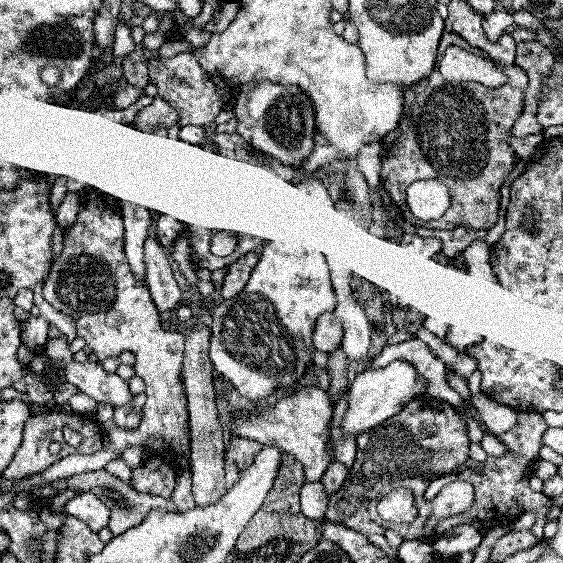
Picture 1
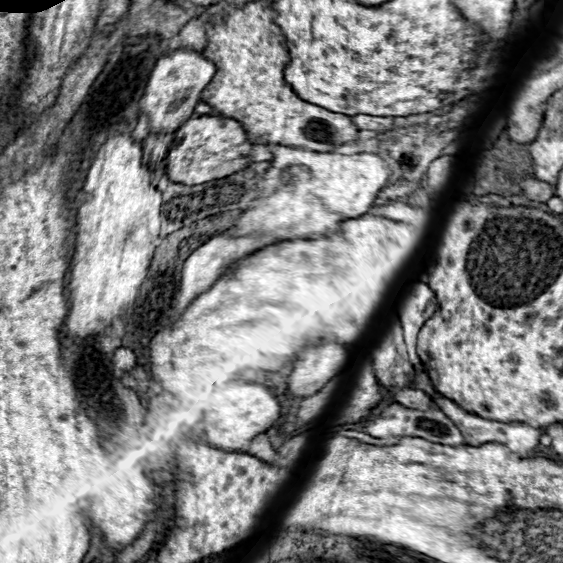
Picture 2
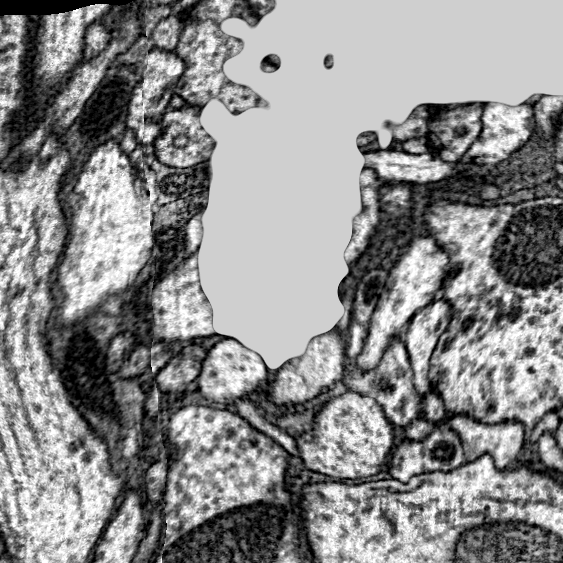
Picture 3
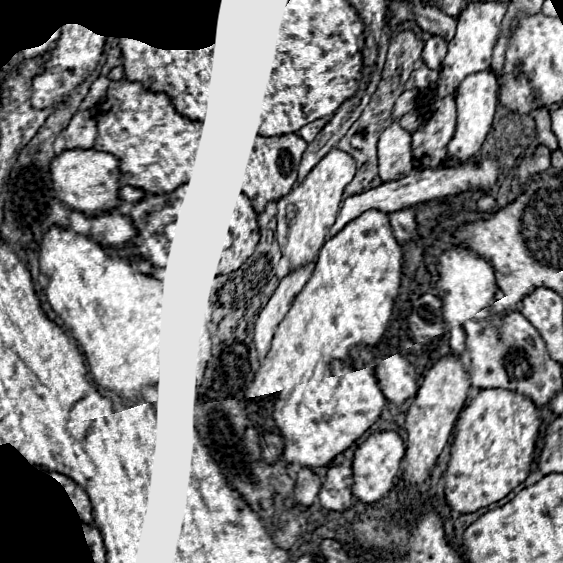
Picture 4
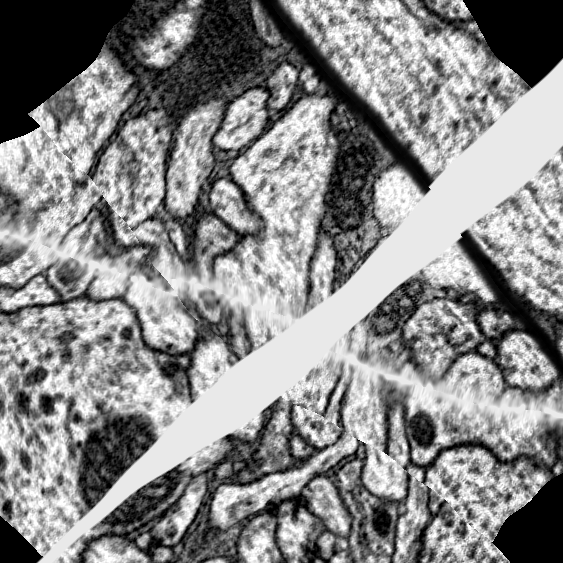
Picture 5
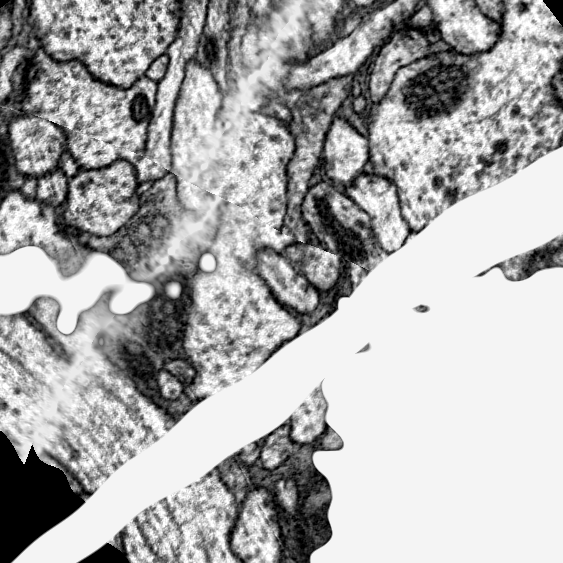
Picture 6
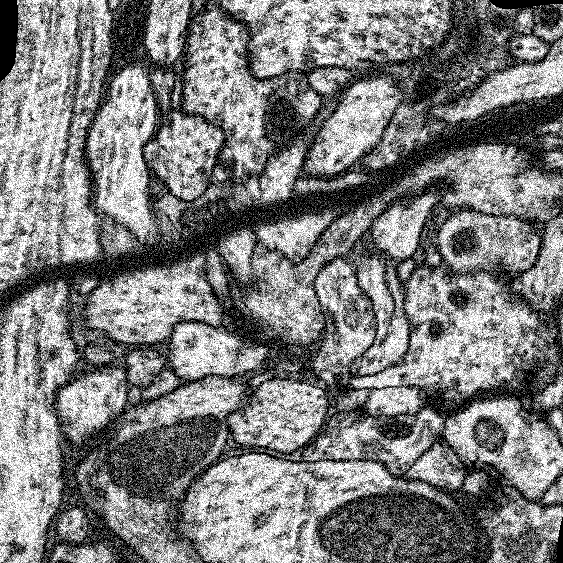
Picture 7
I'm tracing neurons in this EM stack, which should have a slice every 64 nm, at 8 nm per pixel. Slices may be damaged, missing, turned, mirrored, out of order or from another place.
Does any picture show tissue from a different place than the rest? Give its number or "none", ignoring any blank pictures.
1

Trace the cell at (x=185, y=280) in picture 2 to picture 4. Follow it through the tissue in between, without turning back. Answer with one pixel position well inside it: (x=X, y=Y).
(x=288, y=290)

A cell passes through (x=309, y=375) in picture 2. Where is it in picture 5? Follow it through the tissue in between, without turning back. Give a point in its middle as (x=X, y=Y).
(x=224, y=198)

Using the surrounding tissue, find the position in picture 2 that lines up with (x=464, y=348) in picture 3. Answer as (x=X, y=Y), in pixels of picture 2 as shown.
(x=447, y=344)

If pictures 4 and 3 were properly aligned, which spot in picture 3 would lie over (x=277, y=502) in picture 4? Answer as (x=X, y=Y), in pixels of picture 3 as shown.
(x=122, y=421)

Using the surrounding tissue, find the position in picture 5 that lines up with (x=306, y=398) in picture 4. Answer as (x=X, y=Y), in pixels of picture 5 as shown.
(x=305, y=165)

